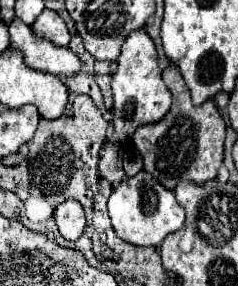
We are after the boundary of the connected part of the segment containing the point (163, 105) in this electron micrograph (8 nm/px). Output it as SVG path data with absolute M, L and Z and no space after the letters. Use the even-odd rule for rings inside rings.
M143 29L133 31L121 45L117 71L113 73L111 79L111 89L113 89L113 107L111 107L113 135L109 135L107 141L123 145L123 149L131 149L131 137L135 129L147 123L161 121L161 117L165 117L171 107L171 93L161 79L161 67L157 63L155 43Z

